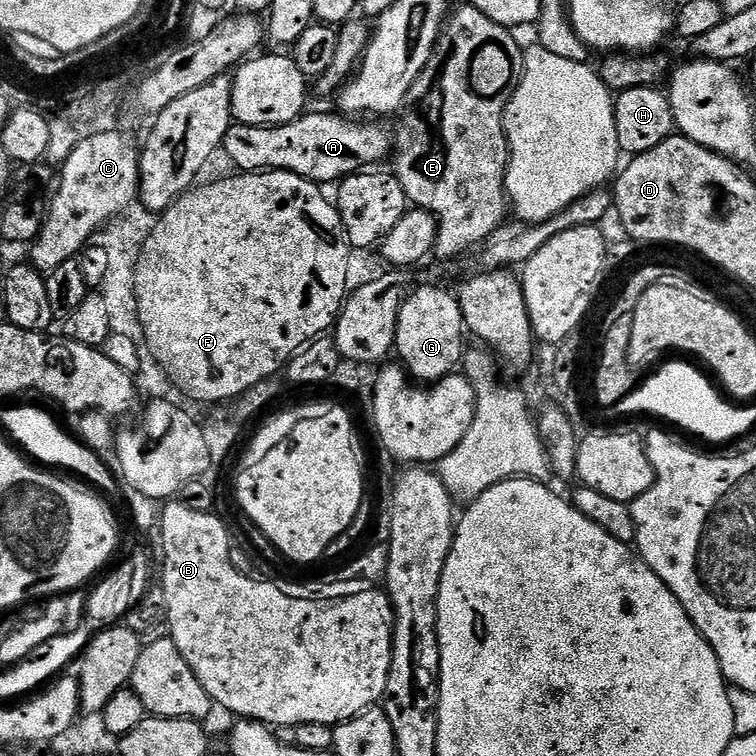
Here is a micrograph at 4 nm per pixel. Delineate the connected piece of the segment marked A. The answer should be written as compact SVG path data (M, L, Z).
M309 111L307 114L300 116L296 120L291 120L288 124L278 124L274 128L259 128L258 126L250 126L249 124L237 124L233 123L231 128L225 134L224 143L222 145L222 149L233 159L235 162L237 169L241 173L245 172L258 172L261 170L279 170L281 172L293 172L294 174L298 174L302 178L306 178L307 180L312 181L314 184L319 184L321 186L329 186L328 184L335 185L337 182L344 179L346 176L353 175L365 166L376 166L379 160L384 160L393 155L394 152L394 140L392 144L392 136L390 133L387 132L386 129L383 128L383 123L380 122L368 122L372 124L360 124L364 122L357 122L355 119L349 118L347 115L344 114L335 114L336 116L331 116L328 112L312 112Z

